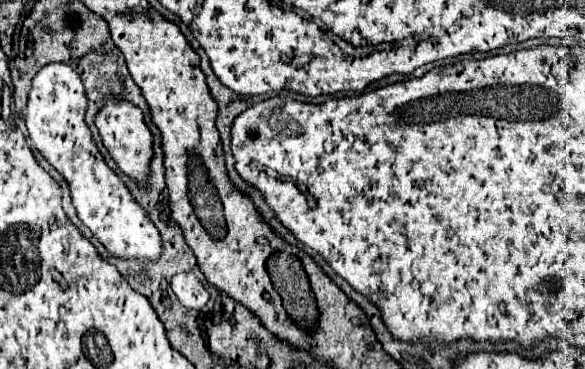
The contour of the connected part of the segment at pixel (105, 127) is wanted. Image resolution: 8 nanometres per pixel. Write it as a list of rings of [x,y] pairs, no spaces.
[[[108,96],[106,98],[106,106],[96,116],[96,126],[100,130],[104,146],[108,148],[108,152],[116,160],[118,168],[124,174],[128,174],[130,178],[134,178],[136,182],[146,182],[148,164],[152,160],[152,134],[150,134],[150,130],[144,124],[144,116],[142,116],[140,108],[136,108],[130,102],[116,100],[116,98]]]

